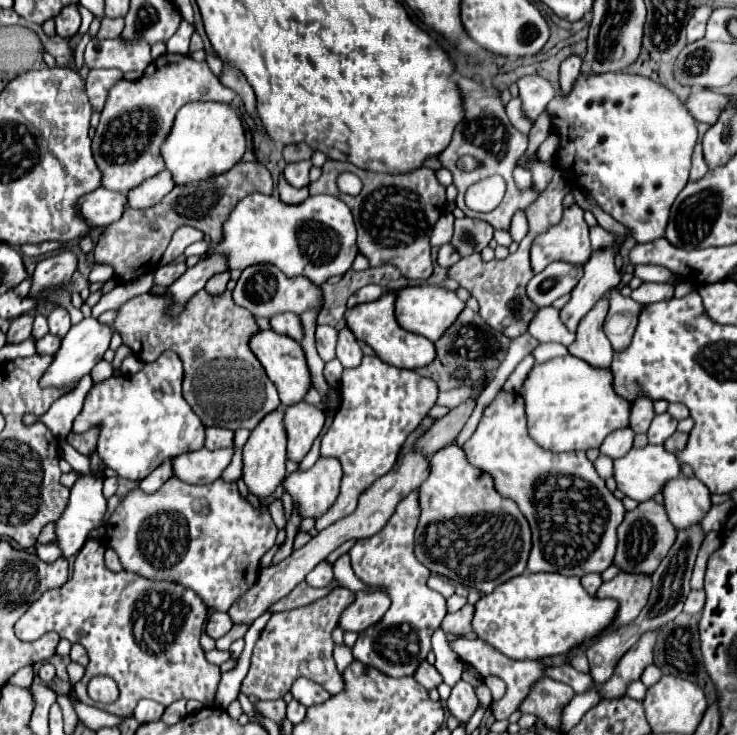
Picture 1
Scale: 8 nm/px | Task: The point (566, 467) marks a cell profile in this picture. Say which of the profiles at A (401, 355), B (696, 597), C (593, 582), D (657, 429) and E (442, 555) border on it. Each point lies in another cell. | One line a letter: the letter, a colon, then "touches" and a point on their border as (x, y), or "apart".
A: apart
B: apart
C: touches (589, 573)
D: apart
E: touches (504, 497)

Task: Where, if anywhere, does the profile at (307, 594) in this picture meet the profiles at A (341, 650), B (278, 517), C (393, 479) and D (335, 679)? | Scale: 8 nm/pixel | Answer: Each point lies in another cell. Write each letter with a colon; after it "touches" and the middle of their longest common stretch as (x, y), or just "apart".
A: apart
B: apart
C: touches (284, 596)
D: touches (307, 603)

